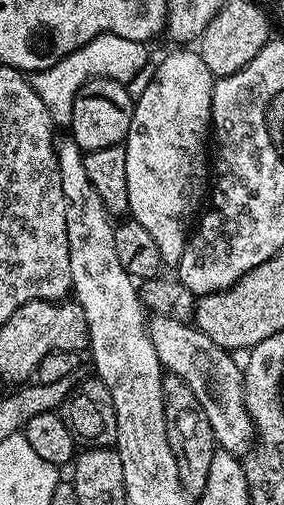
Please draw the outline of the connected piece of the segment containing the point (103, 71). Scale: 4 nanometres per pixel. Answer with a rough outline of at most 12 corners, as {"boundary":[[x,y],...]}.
{"boundary":[[99,34],[30,81],[57,127],[91,78],[128,83],[149,47]]}

